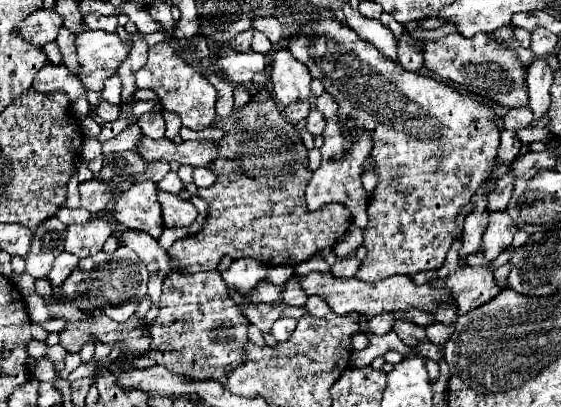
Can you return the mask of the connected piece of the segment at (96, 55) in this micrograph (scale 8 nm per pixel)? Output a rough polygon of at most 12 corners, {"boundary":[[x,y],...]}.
{"boundary":[[164,31],[76,35],[80,79],[100,93],[140,37],[148,47],[166,41]]}

